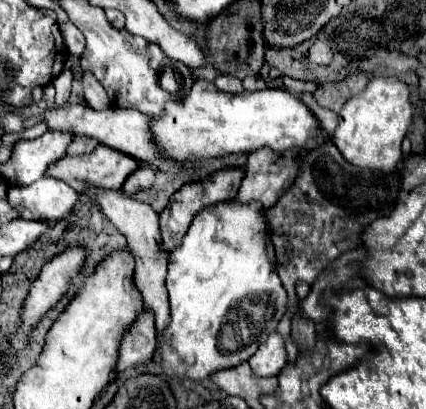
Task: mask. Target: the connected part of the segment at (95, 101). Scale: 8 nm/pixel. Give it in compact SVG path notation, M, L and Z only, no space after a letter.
M83 73L83 87L85 87L85 99L87 99L89 107L93 107L97 111L111 107L111 101L109 101L105 89L99 85L99 81L91 73Z

